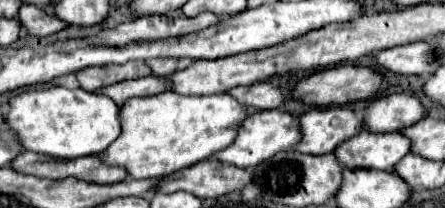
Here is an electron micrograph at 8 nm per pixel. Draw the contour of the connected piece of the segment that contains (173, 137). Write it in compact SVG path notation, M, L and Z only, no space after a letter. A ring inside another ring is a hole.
M165 91L131 99L121 107L121 135L101 157L109 165L123 165L133 179L165 177L227 149L249 113L253 113L253 109L241 105L229 93L199 97Z

